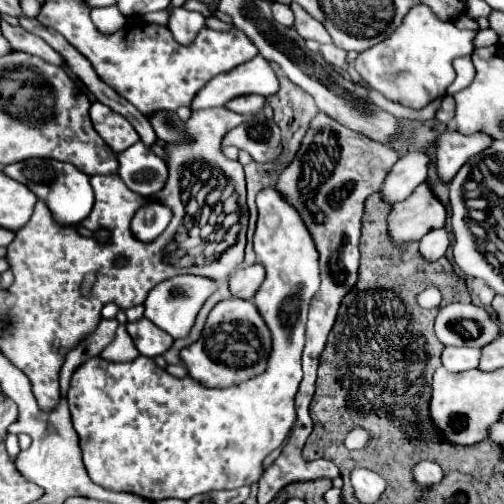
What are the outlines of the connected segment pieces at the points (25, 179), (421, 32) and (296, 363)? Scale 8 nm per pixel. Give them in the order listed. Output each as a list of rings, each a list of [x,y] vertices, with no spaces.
[[[27,159],[21,163],[7,165],[3,173],[27,185],[41,201],[45,201],[49,211],[53,213],[53,219],[59,225],[77,225],[91,213],[93,189],[89,185],[89,177],[81,173],[75,165],[67,165],[53,159]]]
[[[419,3],[409,9],[403,23],[387,39],[359,53],[355,69],[367,85],[383,93],[389,101],[419,111],[435,97],[445,95],[455,79],[453,59],[473,53],[473,33],[457,29],[453,21],[441,21],[427,5]]]
[[[263,189],[257,195],[257,209],[259,219],[253,245],[257,261],[267,269],[267,279],[257,289],[253,303],[265,319],[273,339],[267,369],[261,375],[233,387],[207,389],[191,377],[177,379],[167,375],[155,365],[153,359],[143,355],[129,363],[111,363],[101,357],[85,361],[73,373],[69,389],[71,399],[67,401],[71,403],[71,417],[79,435],[83,463],[89,477],[97,485],[111,491],[129,491],[151,501],[169,497],[187,501],[197,493],[207,493],[213,489],[253,485],[263,475],[263,459],[285,441],[287,433],[295,425],[295,393],[303,379],[301,351],[305,343],[307,307],[319,289],[319,257],[299,213],[275,189]]]

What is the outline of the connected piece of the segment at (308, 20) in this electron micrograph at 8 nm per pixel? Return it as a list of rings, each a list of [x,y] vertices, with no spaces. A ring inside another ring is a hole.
[[[291,3],[291,9],[295,11],[295,31],[303,37],[303,39],[315,39],[319,43],[333,43],[333,39],[329,37],[325,25],[321,25],[321,21],[317,21],[315,17],[311,17],[301,5]]]

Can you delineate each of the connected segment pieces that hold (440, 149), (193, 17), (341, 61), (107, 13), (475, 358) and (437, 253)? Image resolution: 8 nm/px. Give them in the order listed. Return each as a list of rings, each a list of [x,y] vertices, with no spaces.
[[[447,129],[435,139],[435,165],[439,179],[447,185],[461,169],[461,165],[481,149],[489,147],[495,139],[485,131],[463,135],[455,129]]]
[[[177,7],[173,9],[167,27],[173,33],[177,43],[189,45],[195,41],[199,31],[205,27],[205,15],[201,15],[199,11],[187,11],[183,7]]]
[[[321,45],[321,53],[325,57],[327,63],[331,63],[333,67],[343,67],[345,65],[345,51],[341,51],[339,47],[335,45]]]
[[[105,7],[105,9],[93,9],[91,11],[91,21],[103,35],[117,33],[119,29],[125,27],[127,19],[119,13],[117,7]]]
[[[445,347],[441,355],[443,367],[449,373],[461,373],[467,369],[477,367],[479,363],[479,349],[473,347]]]
[[[433,229],[419,239],[419,253],[425,261],[437,261],[439,257],[445,255],[447,245],[449,245],[447,229]]]

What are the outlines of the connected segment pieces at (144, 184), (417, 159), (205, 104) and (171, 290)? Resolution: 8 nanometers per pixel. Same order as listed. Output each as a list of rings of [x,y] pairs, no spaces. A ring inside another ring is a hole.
[[[135,143],[123,153],[119,153],[117,159],[119,159],[119,177],[131,191],[143,197],[151,197],[165,187],[169,177],[167,165],[145,145]]]
[[[409,153],[399,159],[381,185],[379,193],[383,203],[395,205],[399,201],[405,201],[415,191],[415,187],[425,181],[427,163],[429,157],[425,153]]]
[[[255,57],[245,65],[239,65],[227,73],[215,75],[193,99],[191,109],[209,109],[209,107],[223,107],[231,99],[259,93],[263,97],[273,95],[279,89],[277,77],[267,59]]]
[[[177,275],[177,277],[165,279],[149,291],[147,301],[145,301],[145,317],[149,321],[153,321],[159,329],[167,331],[173,339],[187,337],[205,299],[209,295],[213,295],[217,291],[217,287],[219,287],[217,281],[213,281],[209,277],[199,277],[199,275]]]

